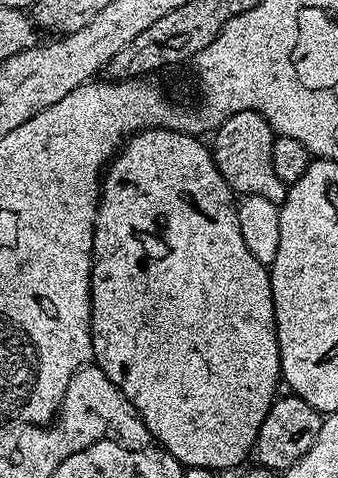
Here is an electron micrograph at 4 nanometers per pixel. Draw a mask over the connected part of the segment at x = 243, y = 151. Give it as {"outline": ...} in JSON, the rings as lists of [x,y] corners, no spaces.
{"outline":[[[254,110],[235,112],[230,118],[221,122],[219,128],[215,129],[215,136],[216,141],[211,141],[210,144],[212,157],[222,178],[226,178],[233,193],[241,197],[266,198],[279,205],[284,203],[288,185],[278,179],[278,174],[274,174],[273,159],[270,158],[270,150],[274,146],[277,135],[273,132],[270,122],[262,118],[262,114]]]}

